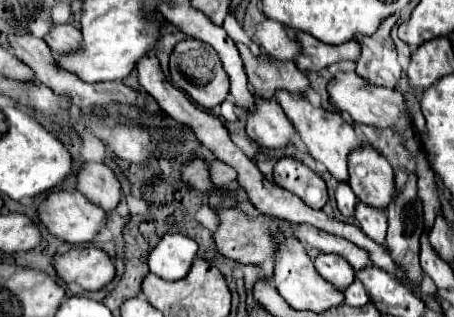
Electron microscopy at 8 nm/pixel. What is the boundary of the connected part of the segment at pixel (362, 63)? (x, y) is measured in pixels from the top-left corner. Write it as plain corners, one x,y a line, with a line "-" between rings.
388,17
382,21
374,35
358,35
362,45
362,55
356,61
356,73
372,85
396,87
400,79
400,63
396,59
396,49
390,39
390,29
398,17

